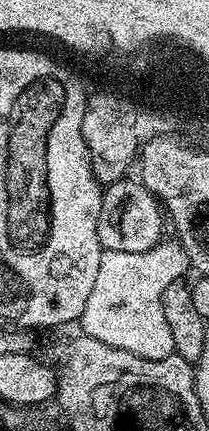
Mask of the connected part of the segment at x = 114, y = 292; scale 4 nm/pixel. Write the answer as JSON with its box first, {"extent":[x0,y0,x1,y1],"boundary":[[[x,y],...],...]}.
{"extent":[79,242,188,359],"boundary":[[[171,242],[158,243],[150,254],[103,251],[92,293],[79,318],[87,337],[144,359],[164,359],[175,351],[172,334],[165,327],[163,290],[184,276],[188,259],[181,245]]]}

